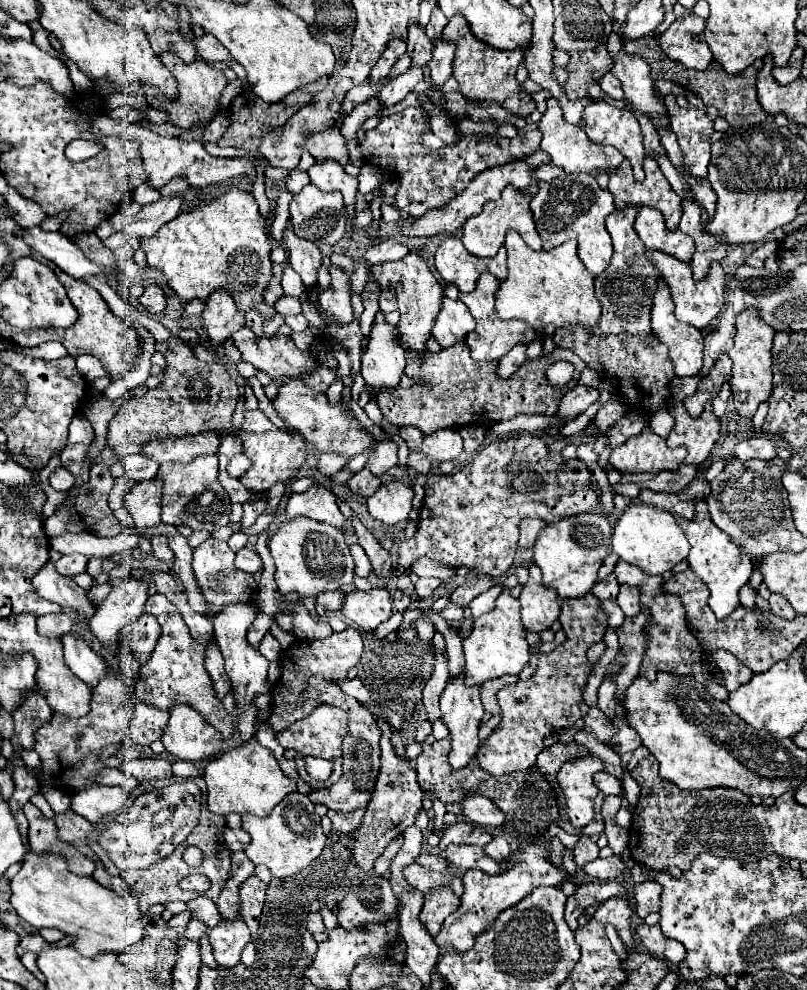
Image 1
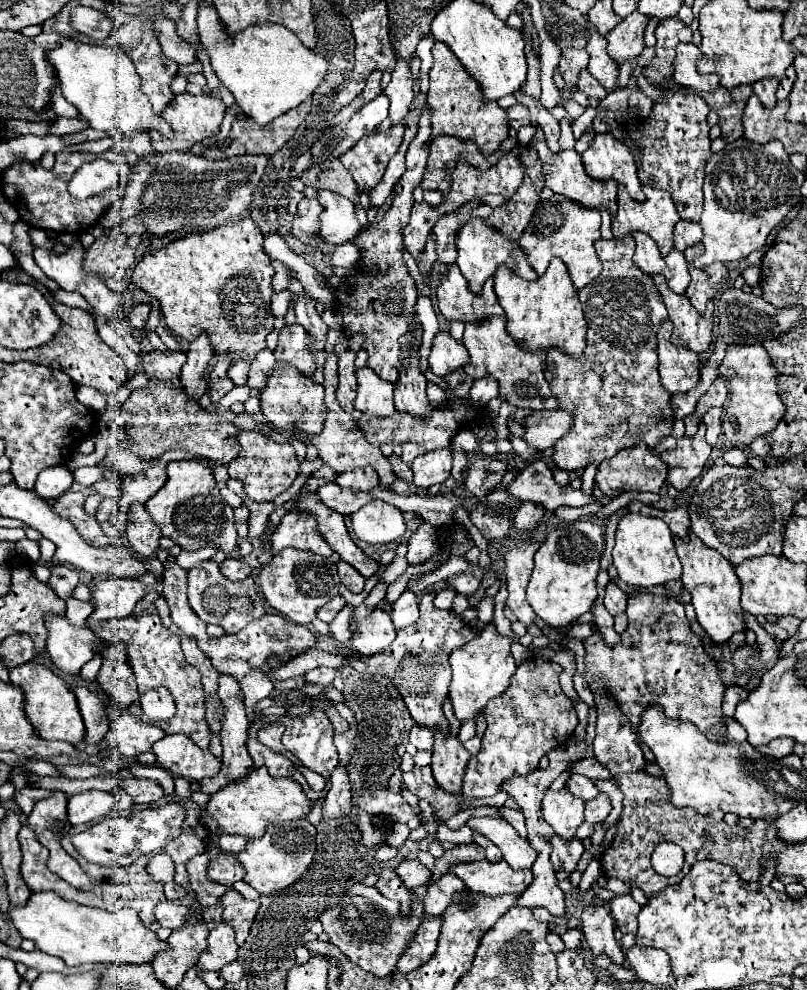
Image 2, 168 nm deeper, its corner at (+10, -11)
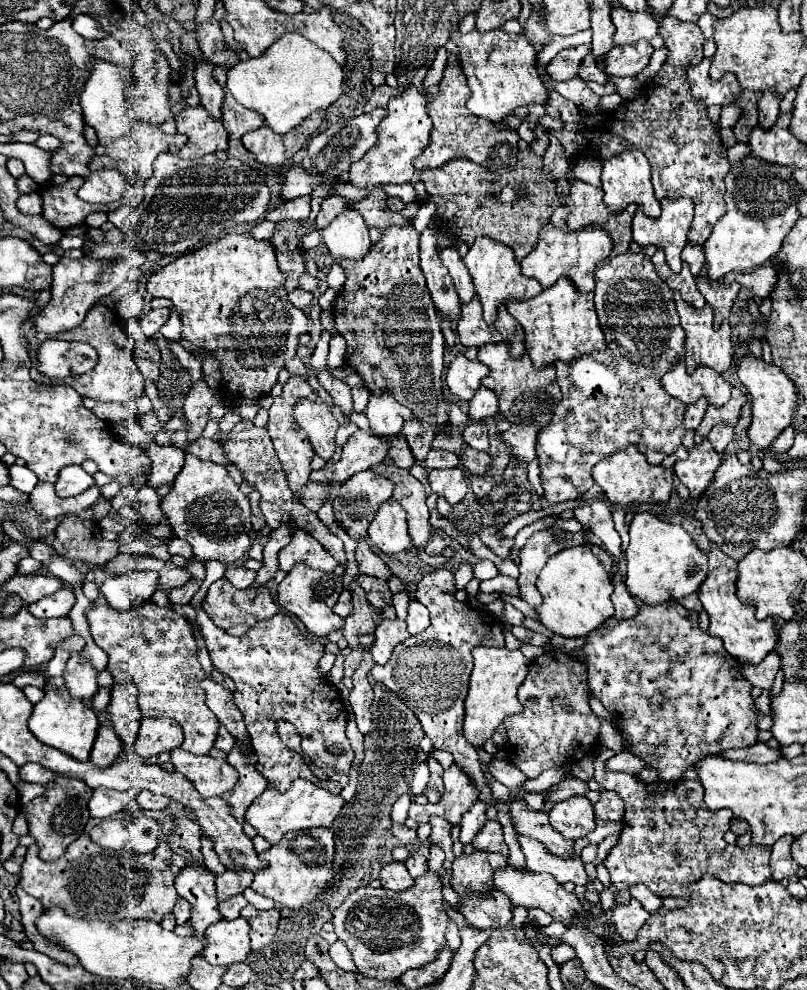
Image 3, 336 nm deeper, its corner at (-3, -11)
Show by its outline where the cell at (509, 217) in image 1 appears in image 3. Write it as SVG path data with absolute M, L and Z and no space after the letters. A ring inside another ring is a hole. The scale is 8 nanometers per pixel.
M477 237L473 247L469 249L469 253L463 257L463 263L469 269L469 275L473 279L477 297L479 297L479 301L483 305L483 319L491 327L495 325L499 305L505 305L505 303L515 301L515 299L521 299L521 301L531 299L531 297L535 297L535 295L539 295L543 291L543 287L539 285L537 279L523 277L521 265L515 261L513 251L509 247L493 241L493 239Z

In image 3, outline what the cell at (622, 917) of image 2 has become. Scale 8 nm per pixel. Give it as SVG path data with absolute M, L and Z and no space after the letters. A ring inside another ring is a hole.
M631 899L629 905L617 905L611 913L611 925L621 941L633 941L647 919L649 913L641 907L637 899Z

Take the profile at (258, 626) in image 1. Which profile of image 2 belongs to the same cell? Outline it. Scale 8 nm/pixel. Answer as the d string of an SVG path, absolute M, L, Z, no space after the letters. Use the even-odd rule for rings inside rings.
M212 559L202 561L188 571L188 603L204 623L218 623L228 633L238 633L248 623L252 623L254 619L266 613L254 579L244 579L238 583L228 581L222 575L220 565Z

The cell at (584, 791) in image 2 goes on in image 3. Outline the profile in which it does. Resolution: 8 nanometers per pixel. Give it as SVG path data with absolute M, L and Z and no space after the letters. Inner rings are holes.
M565 779L559 785L553 785L553 787L549 787L545 791L545 805L555 805L559 801L565 801L565 799L573 797L573 795L587 797L595 805L599 801L599 795L601 793L599 791L591 791L587 787L587 783L581 781L581 779Z

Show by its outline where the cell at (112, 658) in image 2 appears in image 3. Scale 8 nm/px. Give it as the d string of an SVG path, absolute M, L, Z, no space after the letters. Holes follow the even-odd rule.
M113 683L109 704L109 723L113 731L121 737L125 745L135 745L135 735L139 733L141 711L137 705L137 687L125 683Z

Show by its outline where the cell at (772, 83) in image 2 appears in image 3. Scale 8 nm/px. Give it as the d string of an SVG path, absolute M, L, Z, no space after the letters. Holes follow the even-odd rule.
M765 91L757 103L757 109L759 109L759 123L757 125L763 129L771 129L773 123L777 121L777 115L779 115L777 95L773 95L773 91Z

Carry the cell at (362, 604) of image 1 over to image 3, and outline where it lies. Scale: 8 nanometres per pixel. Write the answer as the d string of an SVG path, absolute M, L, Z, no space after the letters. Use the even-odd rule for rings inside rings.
M383 619L375 631L375 643L371 647L373 659L377 665L385 665L395 649L395 645L403 639L407 639L409 633L405 629L405 621L401 619Z

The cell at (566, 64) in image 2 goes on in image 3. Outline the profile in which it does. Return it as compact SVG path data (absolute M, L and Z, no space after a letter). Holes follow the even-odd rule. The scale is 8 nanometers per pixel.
M579 45L579 47L569 47L559 51L551 63L547 65L547 73L551 75L553 81L567 81L571 77L577 77L577 69L579 63L583 61L583 57L589 53L589 45Z

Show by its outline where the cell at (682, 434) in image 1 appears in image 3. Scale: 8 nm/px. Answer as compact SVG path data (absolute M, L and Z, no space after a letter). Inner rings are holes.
M703 439L699 445L689 449L685 461L677 461L673 471L679 481L689 489L689 497L699 497L713 481L717 467L721 465L721 455L711 447L709 439Z

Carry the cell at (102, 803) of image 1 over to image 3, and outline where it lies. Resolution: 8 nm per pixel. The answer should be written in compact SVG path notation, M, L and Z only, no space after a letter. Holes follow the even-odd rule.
M97 787L93 791L93 797L89 801L89 811L91 817L99 817L99 819L107 819L109 815L125 809L125 805L137 797L139 791L135 789L127 789L127 791L117 791L117 789L105 789L105 787Z

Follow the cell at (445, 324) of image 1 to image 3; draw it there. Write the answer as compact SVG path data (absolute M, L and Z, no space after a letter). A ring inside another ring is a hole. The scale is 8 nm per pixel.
M457 355L447 369L445 381L455 397L459 397L461 401L469 401L487 375L489 369L481 361L469 361L465 355Z

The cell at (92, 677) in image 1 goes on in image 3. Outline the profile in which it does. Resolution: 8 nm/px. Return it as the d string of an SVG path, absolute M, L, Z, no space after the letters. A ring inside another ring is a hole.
M99 727L99 735L95 739L93 751L91 751L91 763L95 763L97 767L107 767L115 761L115 757L121 751L121 741L117 737L117 733L113 731L113 727Z

